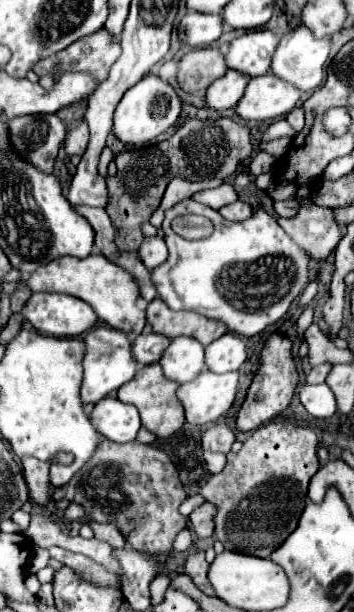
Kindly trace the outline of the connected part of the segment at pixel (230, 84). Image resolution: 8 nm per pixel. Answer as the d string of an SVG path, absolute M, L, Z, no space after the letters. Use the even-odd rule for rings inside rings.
M227 70L227 74L221 80L215 80L207 88L207 94L205 94L207 106L213 110L233 108L241 100L241 94L245 92L247 82L249 82L249 76L245 76L241 72Z

